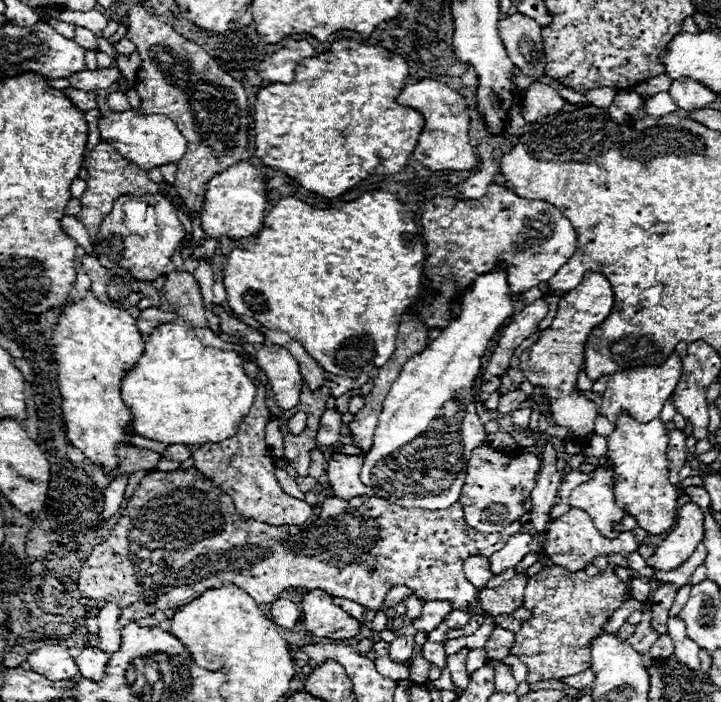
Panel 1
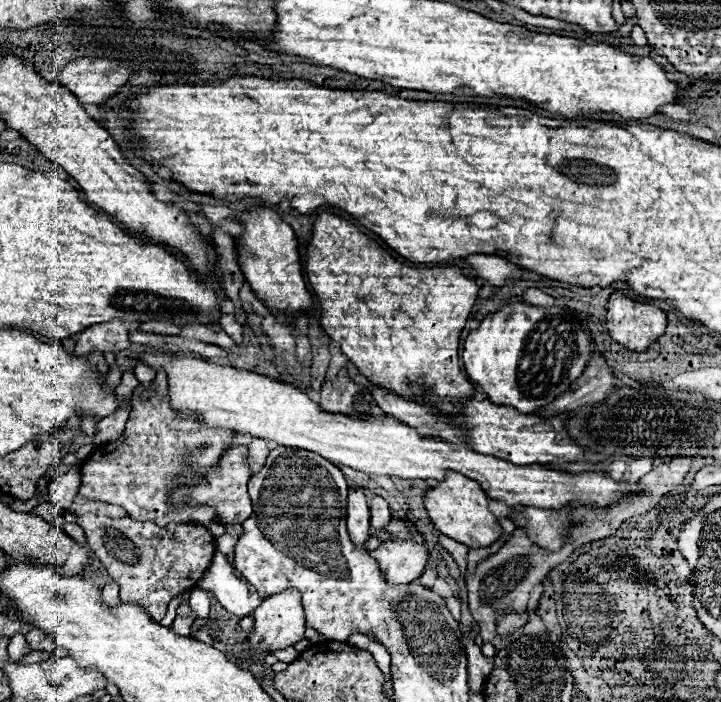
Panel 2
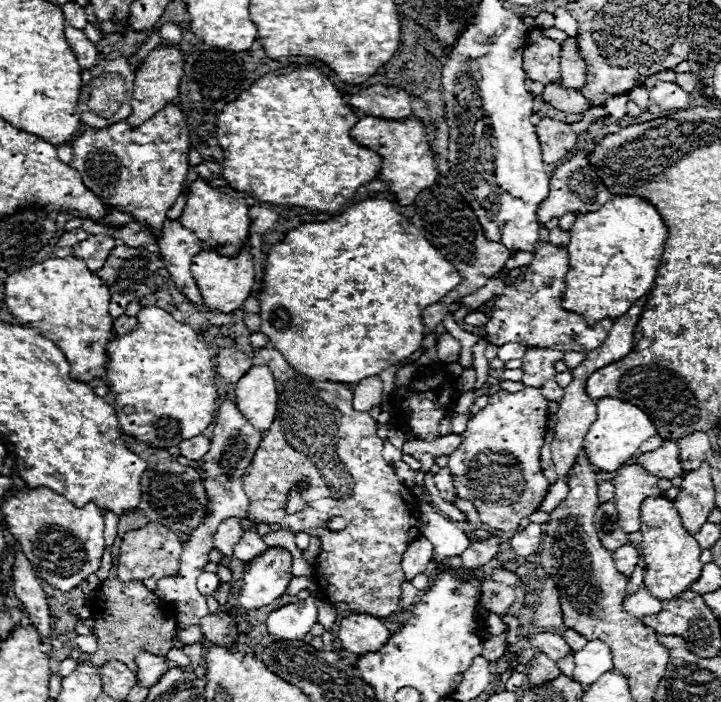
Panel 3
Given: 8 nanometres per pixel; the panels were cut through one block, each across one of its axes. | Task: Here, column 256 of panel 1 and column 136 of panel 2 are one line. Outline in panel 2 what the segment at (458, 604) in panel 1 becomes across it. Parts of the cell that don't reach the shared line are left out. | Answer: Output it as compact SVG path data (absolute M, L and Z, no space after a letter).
M76 496L70 512L80 520L78 524L86 532L88 548L118 582L120 598L144 606L154 622L166 616L172 598L196 586L214 556L214 536L200 524L168 524L160 528L152 522L128 518L120 506L92 502L82 496Z

